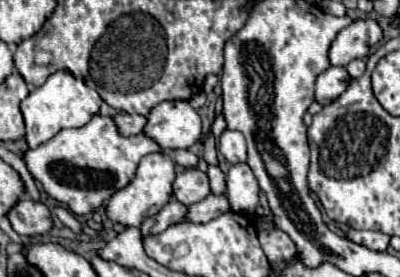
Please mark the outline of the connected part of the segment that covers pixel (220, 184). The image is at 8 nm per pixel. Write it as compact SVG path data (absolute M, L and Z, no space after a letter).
M208 167L208 177L210 177L210 191L214 195L222 195L226 191L226 179L224 173L218 167Z

